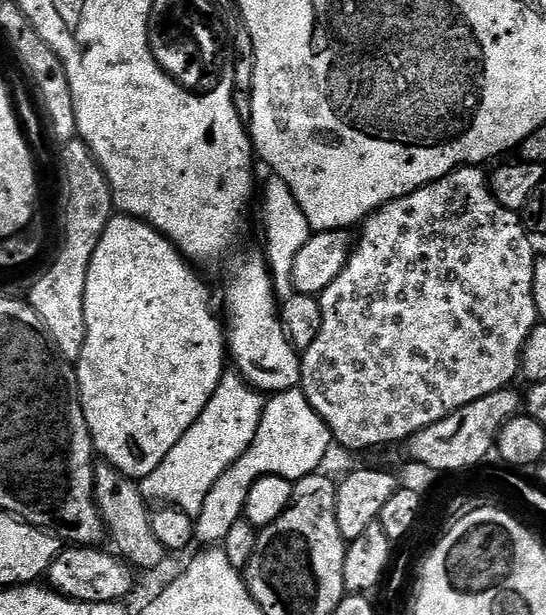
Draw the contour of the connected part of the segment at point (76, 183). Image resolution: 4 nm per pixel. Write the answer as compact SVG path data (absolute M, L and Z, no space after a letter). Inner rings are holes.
M75 137L61 144L62 168L58 179L62 182L62 248L54 264L39 277L30 291L28 302L38 314L54 350L67 361L77 361L84 349L86 322L84 321L84 289L88 269L96 245L100 245L104 229L112 218L110 182L102 167L94 160L90 146Z

